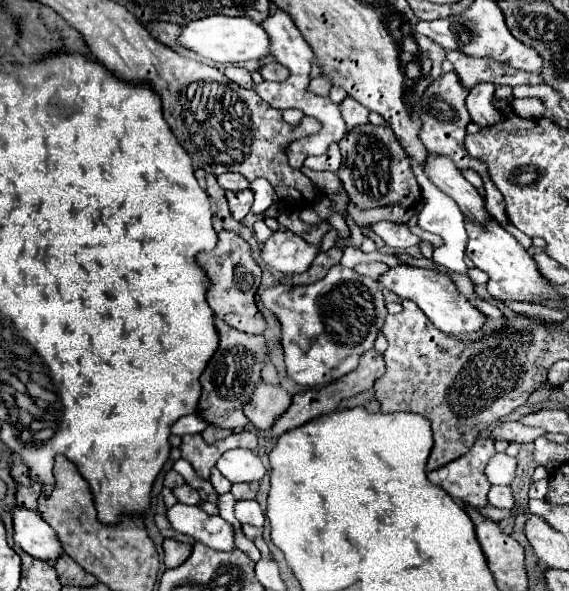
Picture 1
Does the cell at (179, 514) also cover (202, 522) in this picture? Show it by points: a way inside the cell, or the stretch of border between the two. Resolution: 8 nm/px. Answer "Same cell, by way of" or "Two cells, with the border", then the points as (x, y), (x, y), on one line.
Same cell, by way of (189, 522)

